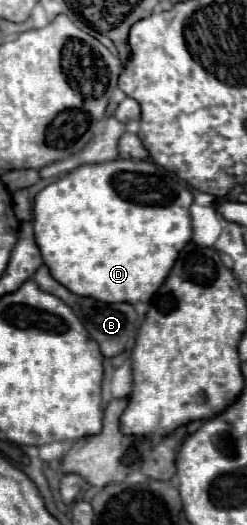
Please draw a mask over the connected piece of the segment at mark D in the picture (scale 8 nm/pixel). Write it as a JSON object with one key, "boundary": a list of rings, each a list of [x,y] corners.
{"boundary":[[[112,160],[112,162],[102,162],[102,164],[78,166],[76,170],[66,174],[62,180],[46,186],[34,198],[34,236],[36,236],[36,244],[42,252],[44,264],[50,268],[52,276],[60,284],[64,284],[70,292],[76,292],[78,296],[92,296],[92,298],[102,300],[102,302],[130,302],[130,304],[148,302],[154,296],[154,292],[162,286],[162,282],[166,280],[168,272],[172,270],[174,262],[178,259],[180,252],[184,250],[184,246],[192,241],[190,206],[194,202],[194,196],[180,182],[182,180],[176,174],[164,172],[164,168],[160,168],[158,164],[146,162],[146,160]]]}

